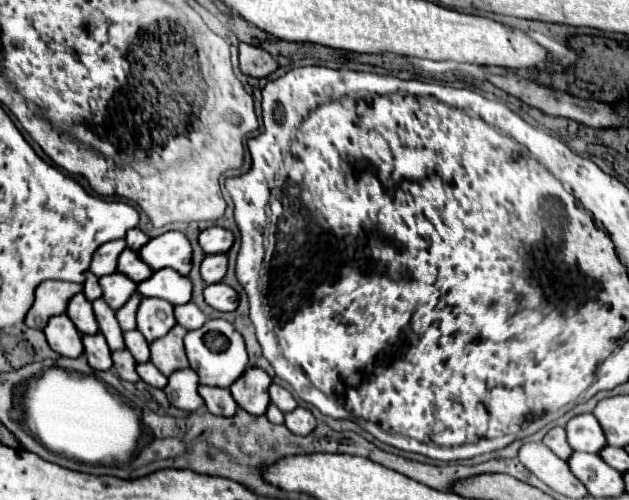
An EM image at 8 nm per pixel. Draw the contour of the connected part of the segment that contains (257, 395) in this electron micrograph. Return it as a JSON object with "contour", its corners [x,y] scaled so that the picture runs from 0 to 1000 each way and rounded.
{"contour":[[[394,736],[388,744],[388,752],[378,756],[366,772],[366,784],[382,816],[394,820],[404,832],[413,832],[423,824],[423,816],[429,808],[429,792],[426,792],[429,768],[432,768],[432,756],[420,740]]]}

